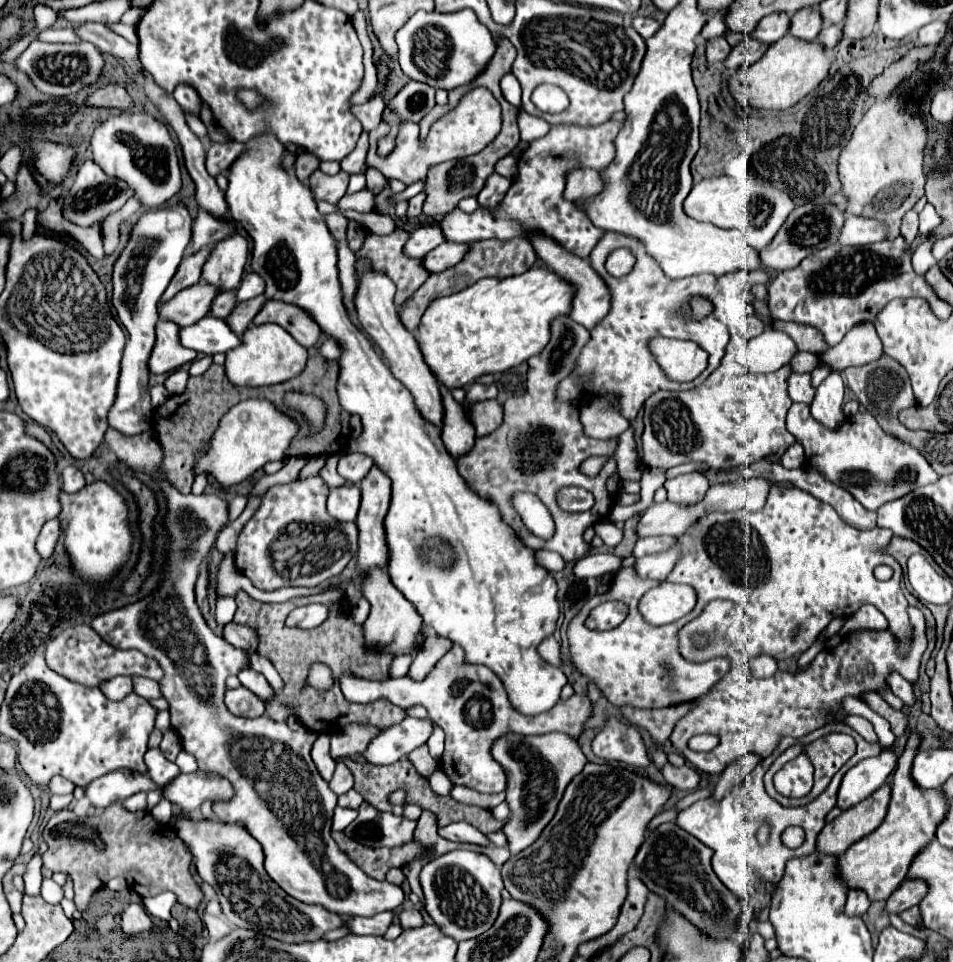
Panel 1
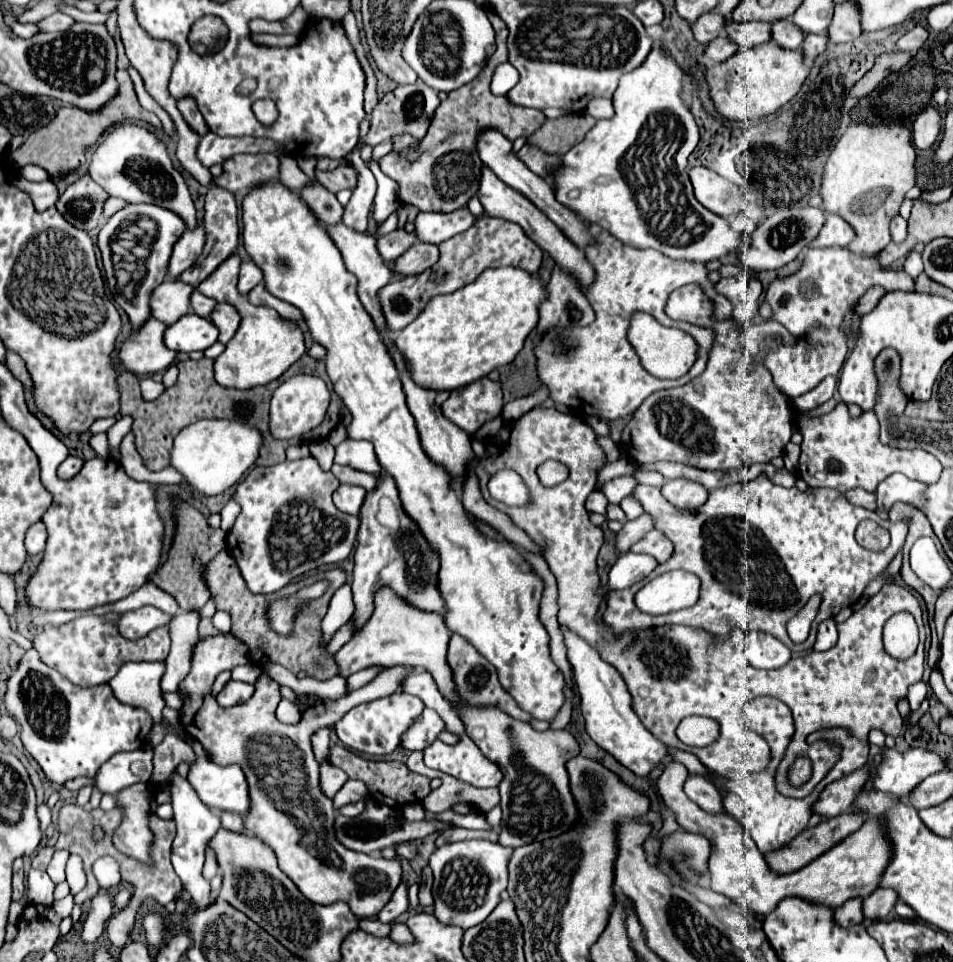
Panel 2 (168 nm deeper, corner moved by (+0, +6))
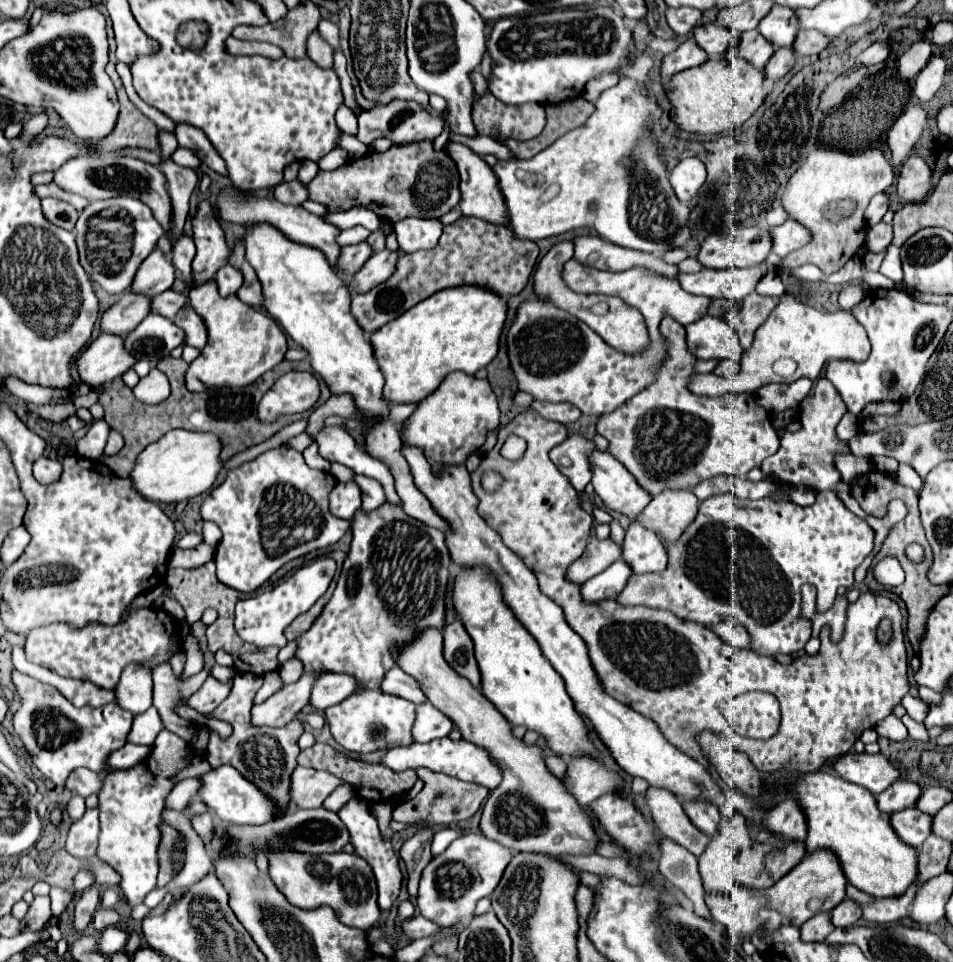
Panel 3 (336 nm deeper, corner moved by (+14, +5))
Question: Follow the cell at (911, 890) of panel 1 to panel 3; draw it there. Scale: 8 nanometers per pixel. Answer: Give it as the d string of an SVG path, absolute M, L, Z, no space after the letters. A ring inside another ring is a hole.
M842 900L832 912L830 912L830 920L836 928L848 928L854 926L860 920L860 906L854 900Z

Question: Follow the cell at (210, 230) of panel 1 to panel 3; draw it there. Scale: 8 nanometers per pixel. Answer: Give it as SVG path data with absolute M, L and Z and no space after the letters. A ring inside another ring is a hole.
M152 252L146 256L146 260L140 264L134 280L132 280L132 292L142 296L158 296L160 292L168 290L174 282L176 268L172 268L172 262L162 252Z

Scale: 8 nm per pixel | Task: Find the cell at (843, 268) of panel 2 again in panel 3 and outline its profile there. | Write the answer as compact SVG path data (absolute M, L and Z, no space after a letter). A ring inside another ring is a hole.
M752 292L748 298L744 298L742 306L738 310L732 310L724 316L724 320L730 324L730 328L738 334L740 346L748 350L754 340L754 332L764 320L768 318L768 312L772 312L772 306L776 306L776 298L764 298Z

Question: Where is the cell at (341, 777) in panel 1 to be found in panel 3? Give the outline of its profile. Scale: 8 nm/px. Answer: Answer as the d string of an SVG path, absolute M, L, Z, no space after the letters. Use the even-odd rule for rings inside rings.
M298 766L290 776L290 800L296 808L320 808L326 796L342 784L344 780L328 772Z

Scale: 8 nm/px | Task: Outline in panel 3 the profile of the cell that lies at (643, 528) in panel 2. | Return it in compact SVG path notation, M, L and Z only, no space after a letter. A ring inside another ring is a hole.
M592 536L588 540L584 554L568 566L566 578L574 584L584 584L592 576L606 570L614 560L618 560L620 552L622 552L620 546L616 546L610 538L608 540L596 540L596 536Z

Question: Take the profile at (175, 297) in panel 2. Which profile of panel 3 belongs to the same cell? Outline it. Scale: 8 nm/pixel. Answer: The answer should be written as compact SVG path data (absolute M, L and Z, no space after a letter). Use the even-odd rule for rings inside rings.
M126 292L102 314L100 332L126 336L136 324L140 324L140 320L144 320L144 316L148 316L148 300Z

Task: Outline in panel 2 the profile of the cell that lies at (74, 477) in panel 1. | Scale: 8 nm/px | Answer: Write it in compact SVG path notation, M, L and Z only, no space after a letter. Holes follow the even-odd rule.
M70 455L70 457L66 457L64 463L58 467L58 477L60 477L60 479L72 479L74 475L78 475L78 471L82 469L82 465L84 465L82 459Z

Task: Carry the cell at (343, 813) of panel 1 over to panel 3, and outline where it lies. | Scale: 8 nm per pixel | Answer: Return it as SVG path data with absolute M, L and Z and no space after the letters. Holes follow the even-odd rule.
M360 796L350 798L348 804L338 812L338 816L340 816L340 820L344 822L344 826L350 832L350 844L354 846L354 854L358 854L360 858L364 858L370 864L370 868L372 868L372 872L376 876L376 882L378 882L378 904L380 904L380 908L382 910L388 910L392 906L392 902L398 898L400 886L402 886L400 862L398 862L396 852L392 850L390 840L382 838L376 818L372 816L368 804Z

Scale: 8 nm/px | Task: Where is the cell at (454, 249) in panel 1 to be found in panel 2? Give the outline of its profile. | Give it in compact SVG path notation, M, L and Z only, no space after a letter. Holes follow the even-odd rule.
M414 243L414 247L410 247L402 257L396 259L396 271L404 277L416 275L430 269L438 259L440 259L438 245Z

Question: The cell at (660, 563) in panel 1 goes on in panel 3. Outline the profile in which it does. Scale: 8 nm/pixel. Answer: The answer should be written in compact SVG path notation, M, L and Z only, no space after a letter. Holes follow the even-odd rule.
M624 560L612 562L604 572L596 574L592 580L582 584L582 600L588 604L596 604L602 600L616 598L618 592L624 588L628 582L632 570L624 564Z

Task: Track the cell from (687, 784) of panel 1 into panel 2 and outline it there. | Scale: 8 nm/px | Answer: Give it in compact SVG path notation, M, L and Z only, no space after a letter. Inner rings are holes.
M690 773L688 779L684 781L684 793L696 803L700 805L704 811L708 813L718 813L722 811L722 795L720 791L712 785L710 779L706 779L704 775L694 775Z

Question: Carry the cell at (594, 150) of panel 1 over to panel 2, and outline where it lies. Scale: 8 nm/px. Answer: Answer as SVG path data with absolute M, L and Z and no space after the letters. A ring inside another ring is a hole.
M466 207L452 213L420 213L414 221L418 239L424 243L440 245L442 241L470 229L480 217L472 215Z

